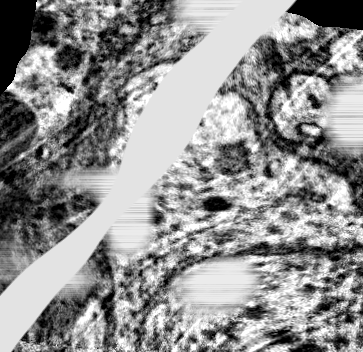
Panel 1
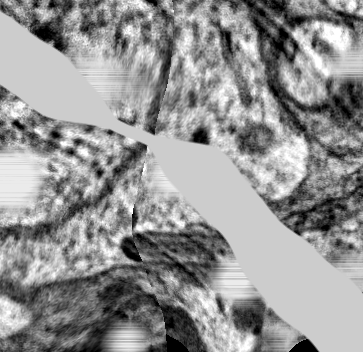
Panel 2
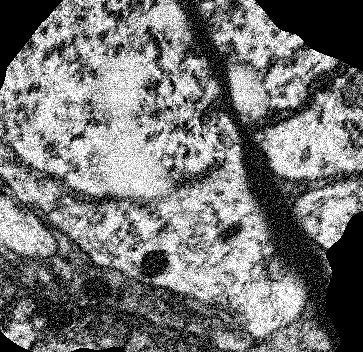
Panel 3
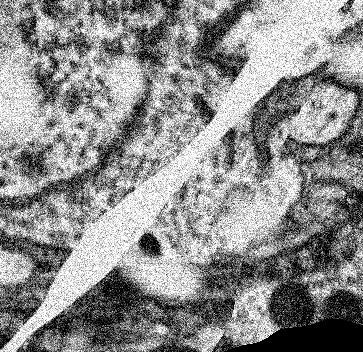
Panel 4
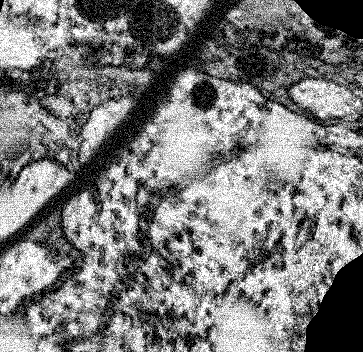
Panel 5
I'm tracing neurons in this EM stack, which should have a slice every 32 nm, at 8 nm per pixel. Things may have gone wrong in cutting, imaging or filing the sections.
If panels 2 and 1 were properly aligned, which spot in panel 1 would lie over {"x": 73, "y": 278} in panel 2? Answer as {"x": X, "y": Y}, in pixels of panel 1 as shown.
{"x": 112, "y": 265}

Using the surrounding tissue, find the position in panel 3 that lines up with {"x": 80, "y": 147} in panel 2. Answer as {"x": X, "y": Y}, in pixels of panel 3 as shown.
{"x": 160, "y": 139}

